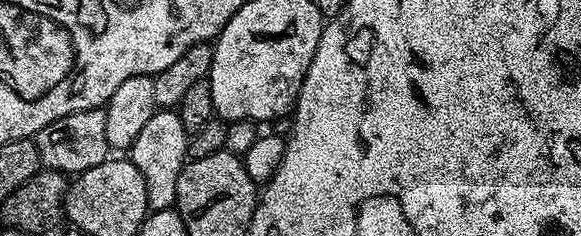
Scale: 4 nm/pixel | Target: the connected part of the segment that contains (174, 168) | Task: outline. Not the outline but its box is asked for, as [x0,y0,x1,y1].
[128,111,188,212]

